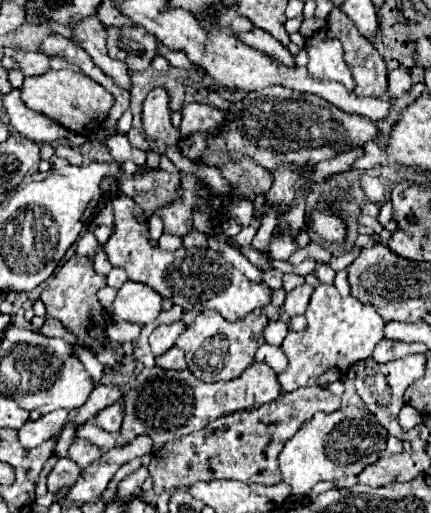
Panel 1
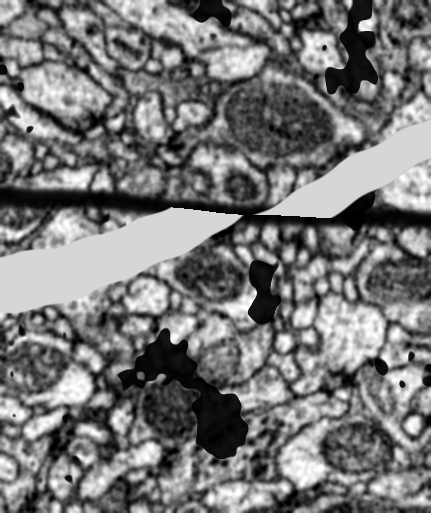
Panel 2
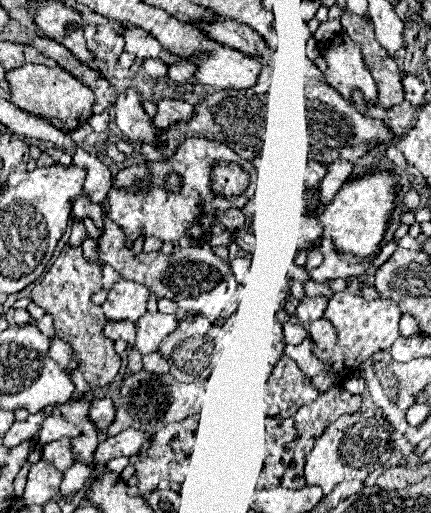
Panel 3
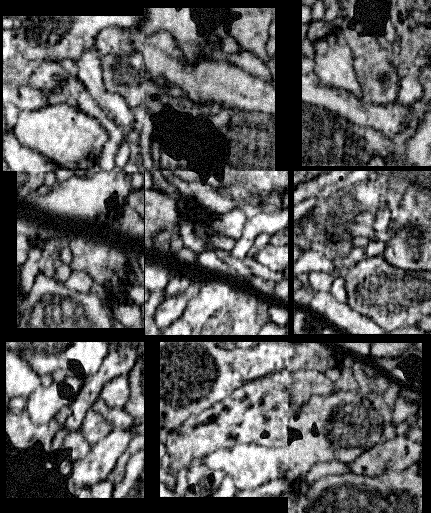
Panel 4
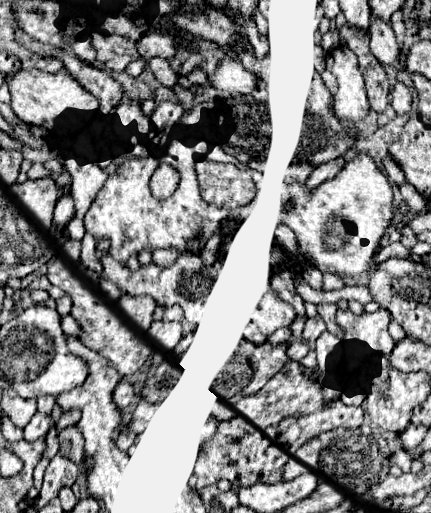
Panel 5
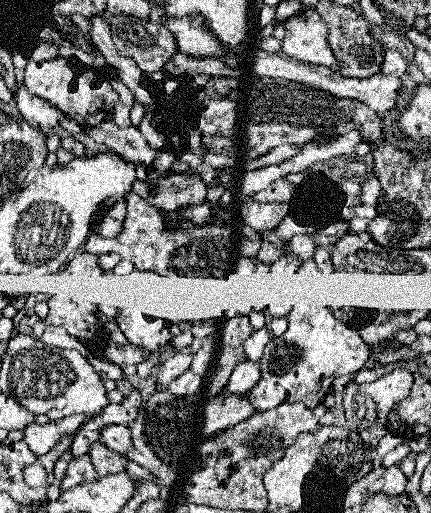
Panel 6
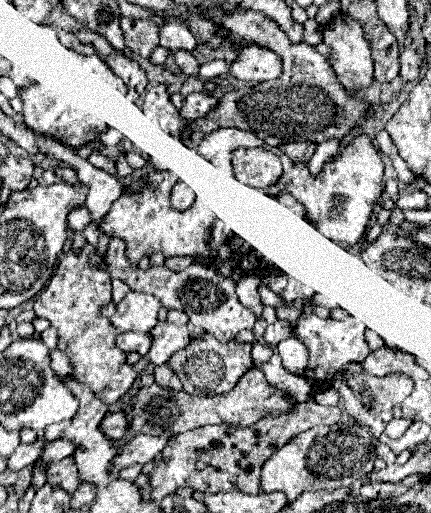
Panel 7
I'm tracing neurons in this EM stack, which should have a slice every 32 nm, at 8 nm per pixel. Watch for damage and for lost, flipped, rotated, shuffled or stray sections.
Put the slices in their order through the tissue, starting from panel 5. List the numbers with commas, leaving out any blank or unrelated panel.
5, 7, 3, 2, 1, 4, 6

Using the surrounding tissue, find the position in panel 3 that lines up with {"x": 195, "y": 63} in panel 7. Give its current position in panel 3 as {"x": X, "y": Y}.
{"x": 162, "y": 67}

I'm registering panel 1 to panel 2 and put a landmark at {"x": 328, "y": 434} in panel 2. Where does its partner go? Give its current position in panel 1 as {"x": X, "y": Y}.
{"x": 324, "y": 430}

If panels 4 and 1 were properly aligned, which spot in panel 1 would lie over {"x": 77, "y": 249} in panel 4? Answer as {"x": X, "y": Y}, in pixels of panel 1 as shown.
{"x": 48, "y": 298}

